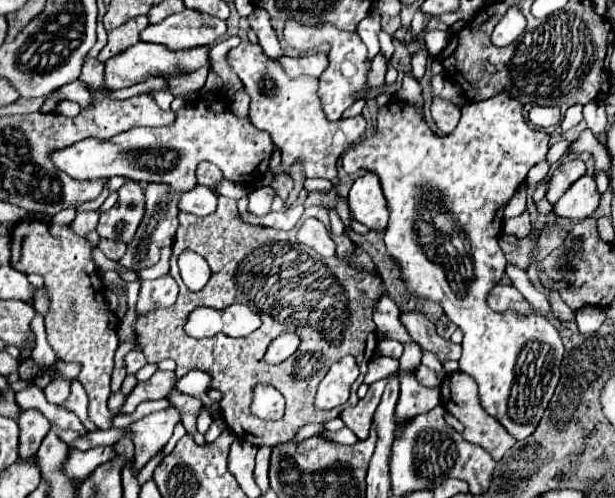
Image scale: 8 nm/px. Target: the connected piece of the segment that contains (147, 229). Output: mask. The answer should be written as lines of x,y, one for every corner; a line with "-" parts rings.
162,183
146,185
144,193
146,193
146,213
144,213
144,219
142,219
134,239
128,243
128,249
126,249
124,257
118,261
122,267
134,269
134,271
140,271
144,267
152,267
154,263
158,263
160,249
172,245
176,229
178,229
178,207
176,205
178,205
180,195
170,185
162,185

